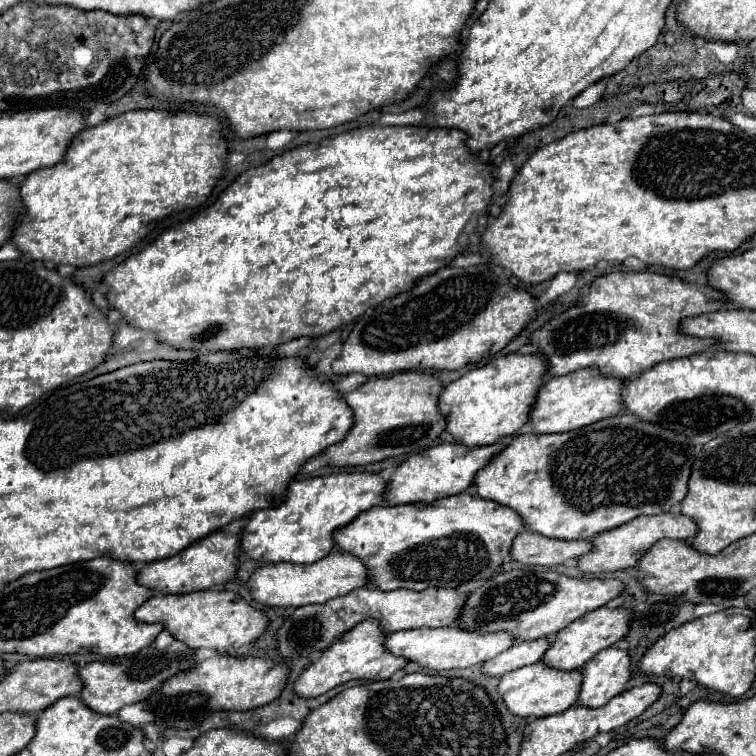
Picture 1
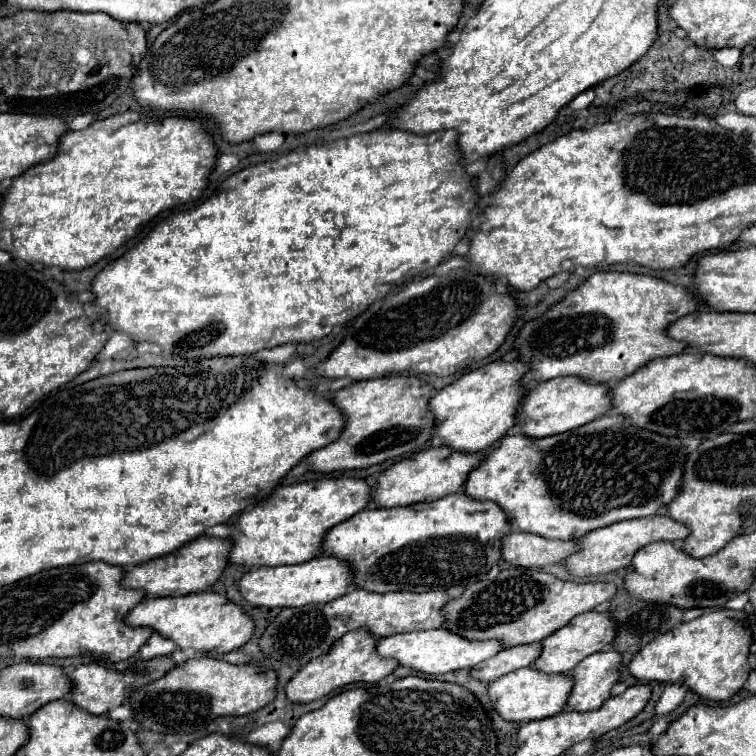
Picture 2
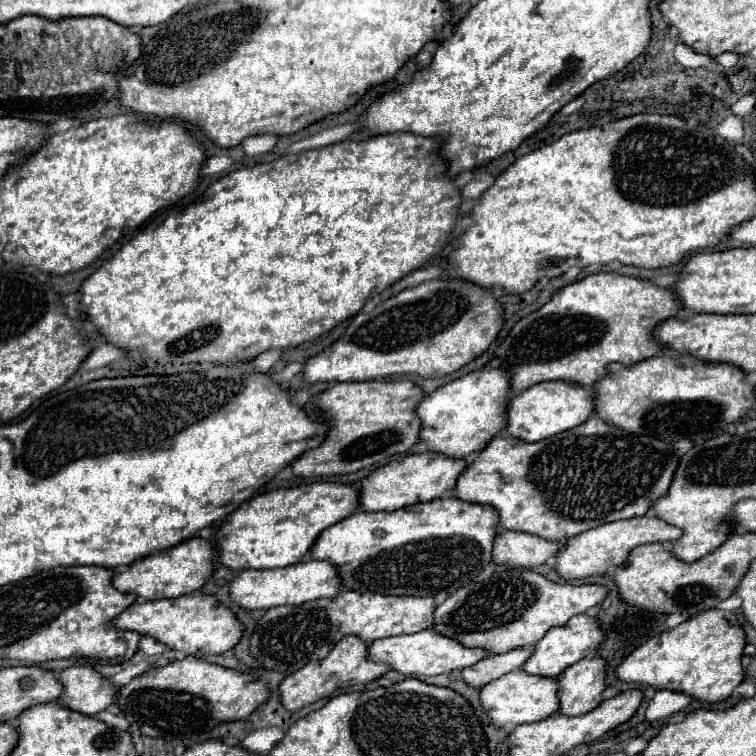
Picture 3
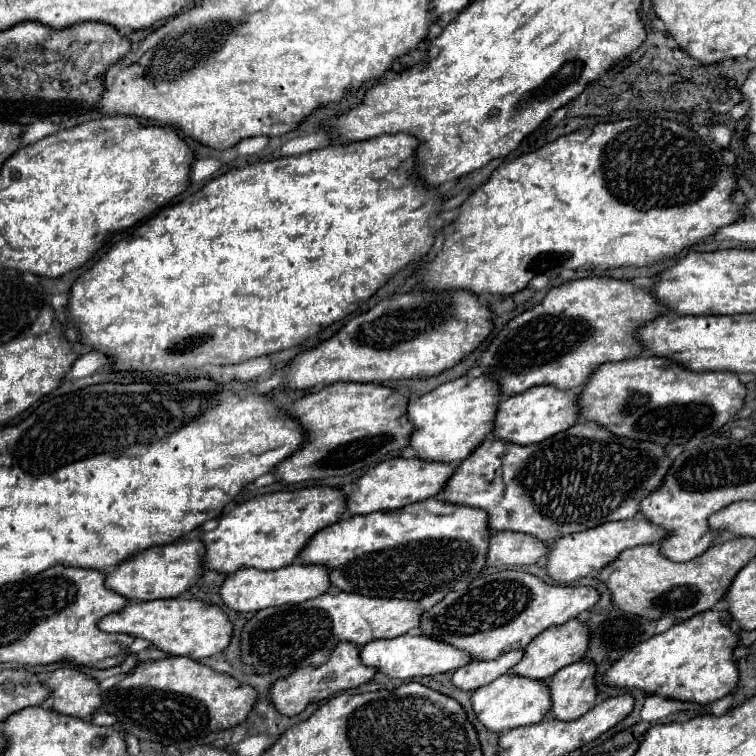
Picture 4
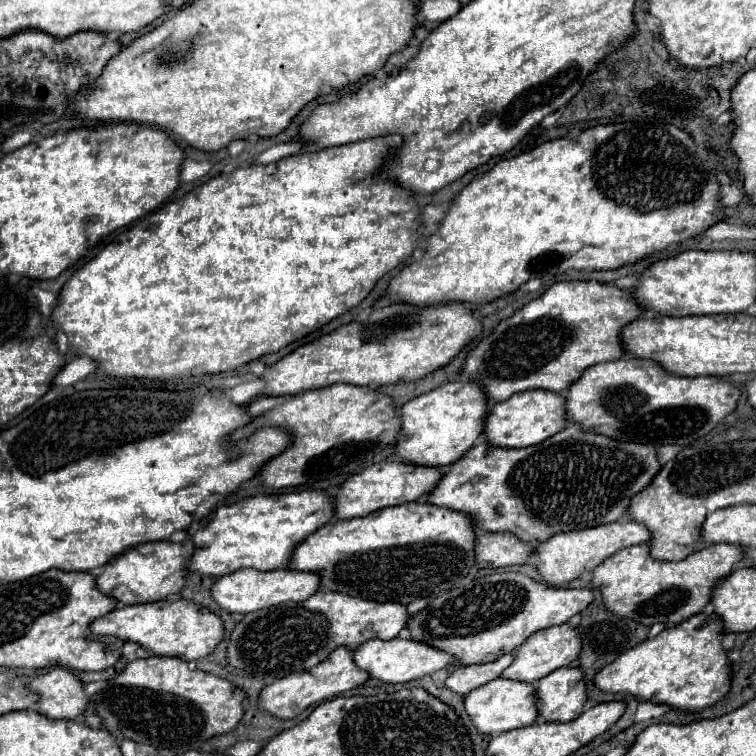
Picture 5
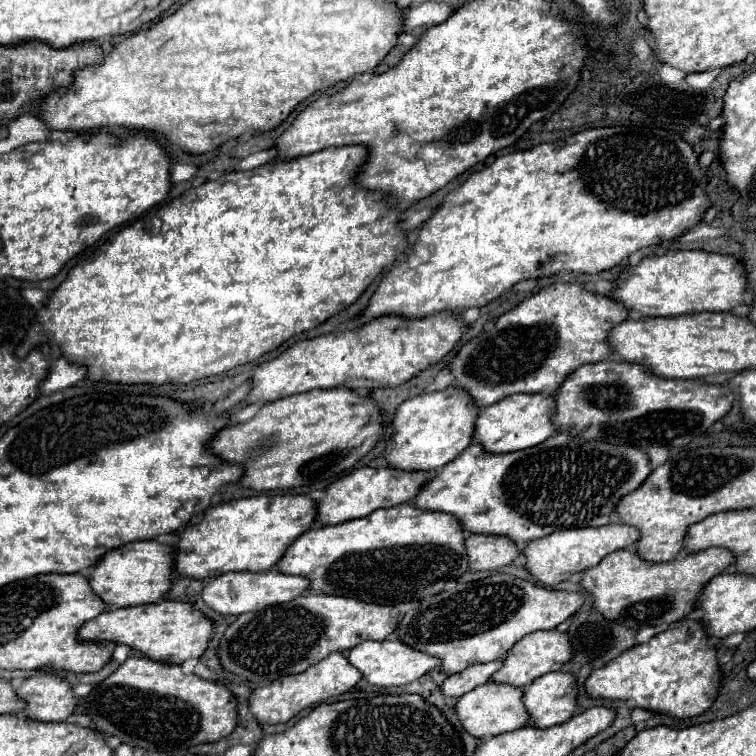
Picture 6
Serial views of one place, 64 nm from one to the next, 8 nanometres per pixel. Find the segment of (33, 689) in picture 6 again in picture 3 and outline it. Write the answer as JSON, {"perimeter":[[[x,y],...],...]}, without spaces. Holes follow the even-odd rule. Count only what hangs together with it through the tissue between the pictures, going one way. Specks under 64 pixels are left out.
{"perimeter":[[[72,666],[60,672],[60,682],[64,684],[60,702],[86,716],[106,710],[118,692],[116,686],[92,666]]]}

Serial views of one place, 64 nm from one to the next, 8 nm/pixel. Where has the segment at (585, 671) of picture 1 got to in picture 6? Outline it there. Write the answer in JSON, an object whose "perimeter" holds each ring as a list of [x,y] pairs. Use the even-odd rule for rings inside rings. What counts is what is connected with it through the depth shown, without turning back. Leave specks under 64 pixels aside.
{"perimeter":[[[550,672],[524,688],[524,704],[536,728],[548,728],[570,720],[576,710],[576,676],[570,672]]]}

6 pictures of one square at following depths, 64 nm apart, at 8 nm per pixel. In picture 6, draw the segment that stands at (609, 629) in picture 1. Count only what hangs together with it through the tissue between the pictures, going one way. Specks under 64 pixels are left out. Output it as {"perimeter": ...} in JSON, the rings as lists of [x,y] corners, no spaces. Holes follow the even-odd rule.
{"perimeter":[[[542,630],[536,634],[524,636],[514,648],[506,654],[504,666],[492,676],[494,682],[506,682],[512,686],[528,686],[536,678],[552,672],[552,670],[562,670],[564,664],[568,664],[568,656],[572,656],[572,644],[568,644],[568,634],[560,630]]]}

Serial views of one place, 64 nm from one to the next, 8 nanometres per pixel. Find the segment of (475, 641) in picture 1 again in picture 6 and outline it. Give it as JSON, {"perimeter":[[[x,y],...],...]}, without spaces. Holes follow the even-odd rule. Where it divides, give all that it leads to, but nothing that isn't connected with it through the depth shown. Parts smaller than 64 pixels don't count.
{"perimeter":[[[388,638],[384,642],[374,642],[374,640],[364,642],[348,652],[348,660],[352,666],[356,666],[364,674],[364,680],[376,686],[402,686],[418,680],[420,676],[440,666],[440,658],[428,656],[416,648],[408,648],[402,640],[396,640],[396,638]]]}

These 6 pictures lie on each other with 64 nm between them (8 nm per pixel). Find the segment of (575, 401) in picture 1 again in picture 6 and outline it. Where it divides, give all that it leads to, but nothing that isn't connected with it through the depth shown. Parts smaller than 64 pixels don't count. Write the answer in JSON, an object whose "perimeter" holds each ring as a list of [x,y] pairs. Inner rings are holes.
{"perimeter":[[[512,394],[484,410],[480,410],[480,416],[476,420],[476,432],[474,438],[484,446],[486,452],[512,452],[512,450],[524,450],[532,448],[552,434],[556,434],[556,426],[552,424],[552,412],[554,412],[554,396],[548,394]]]}

